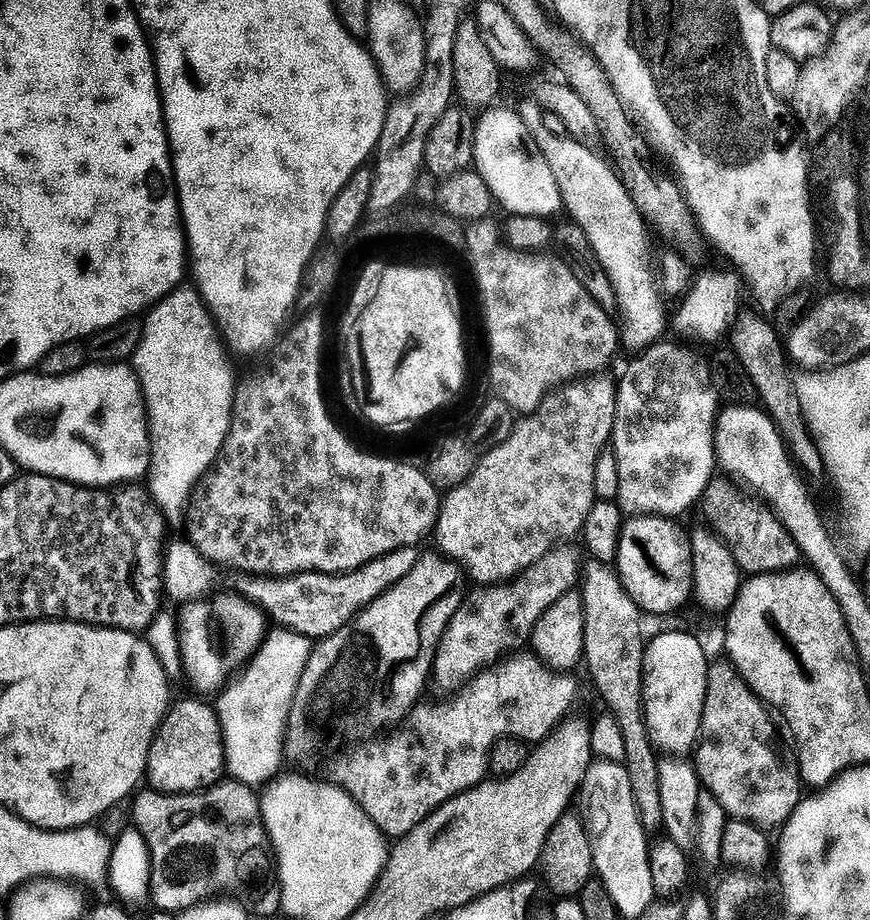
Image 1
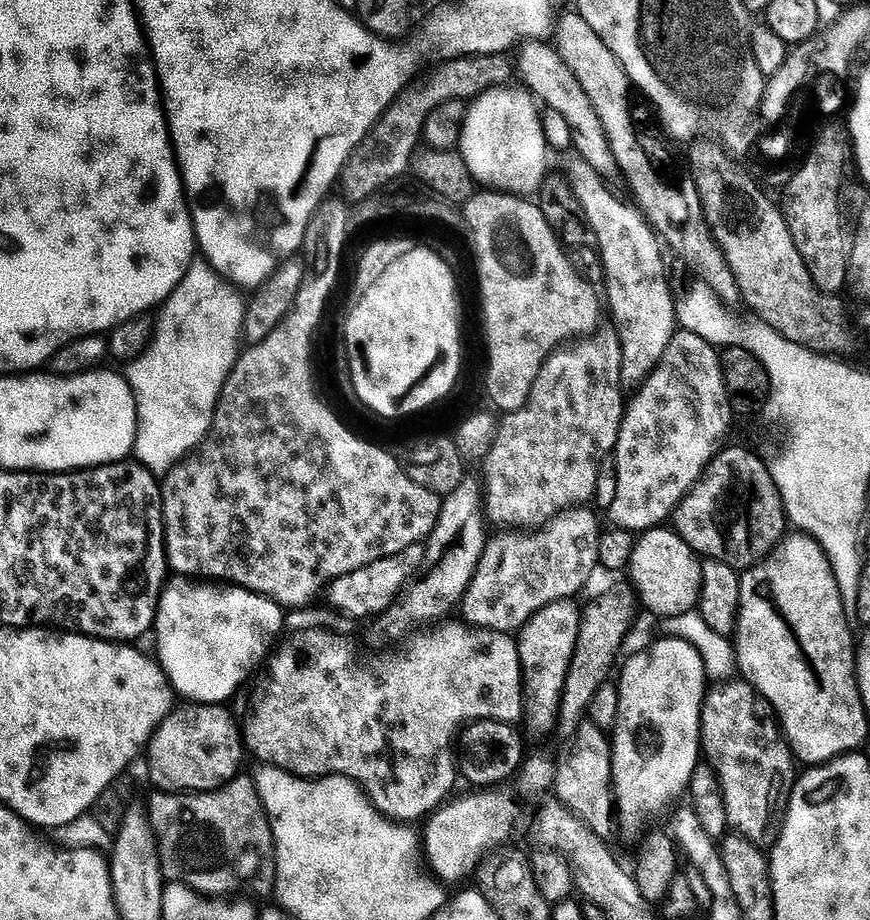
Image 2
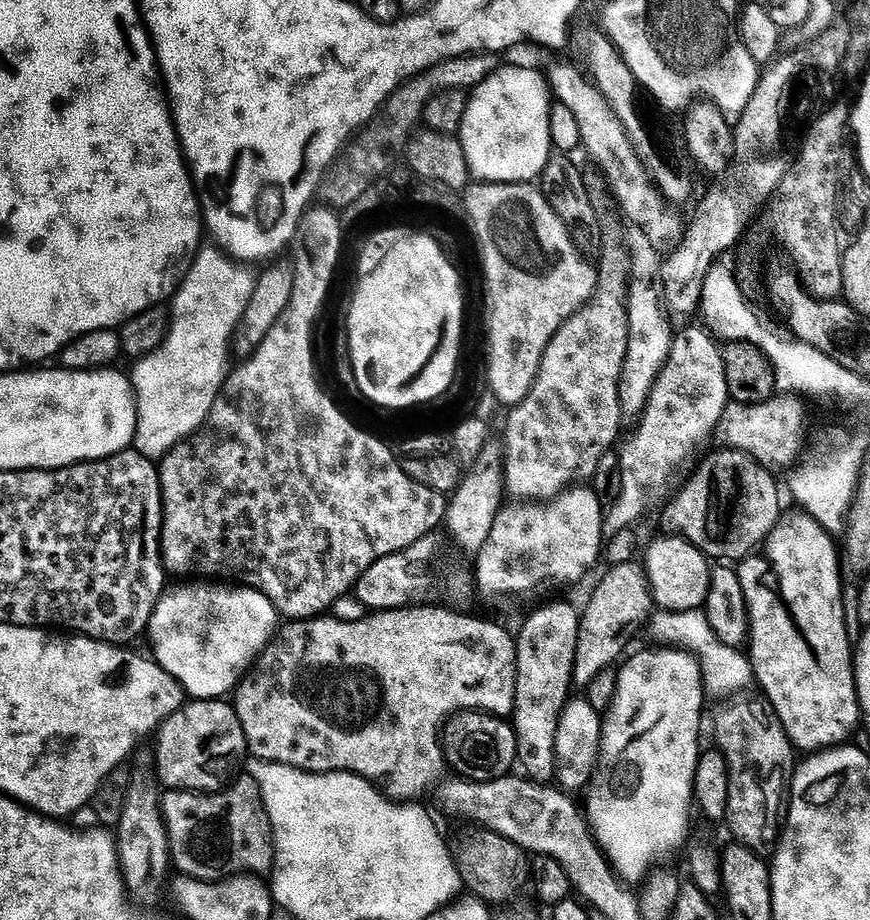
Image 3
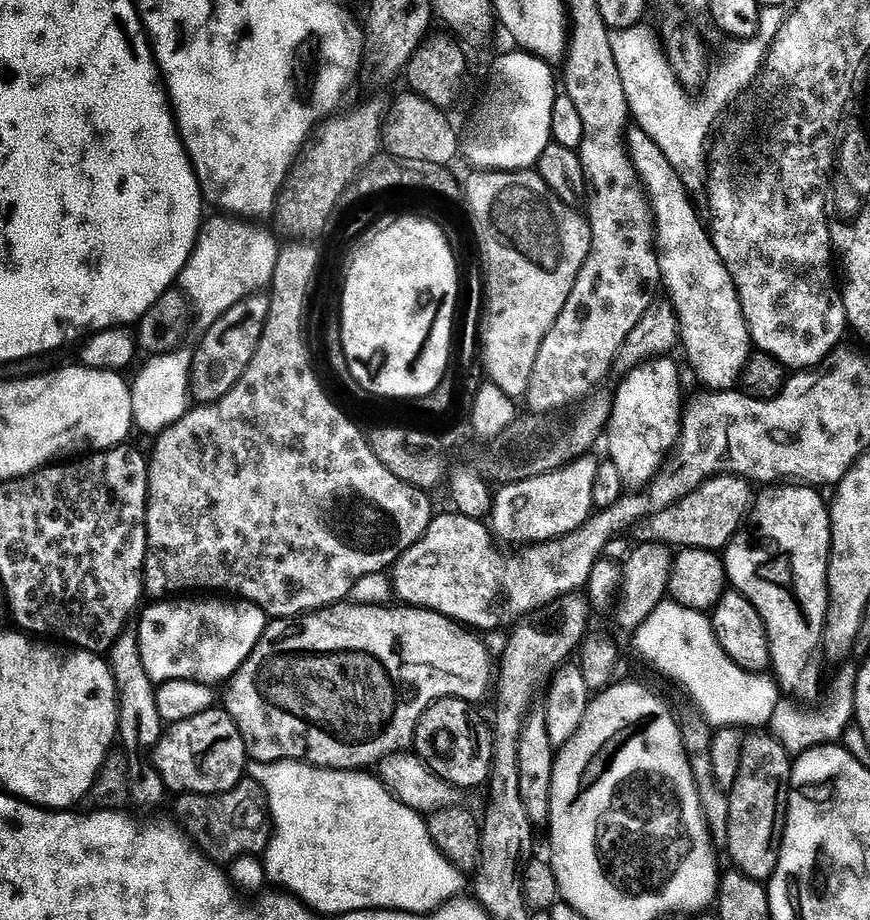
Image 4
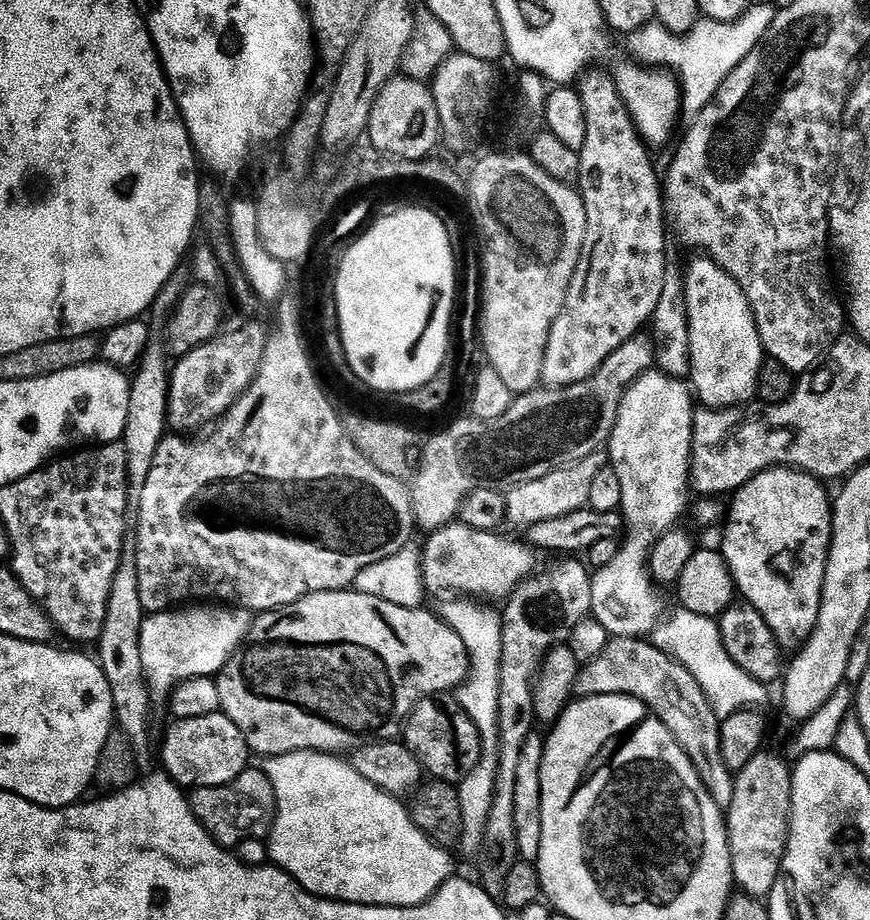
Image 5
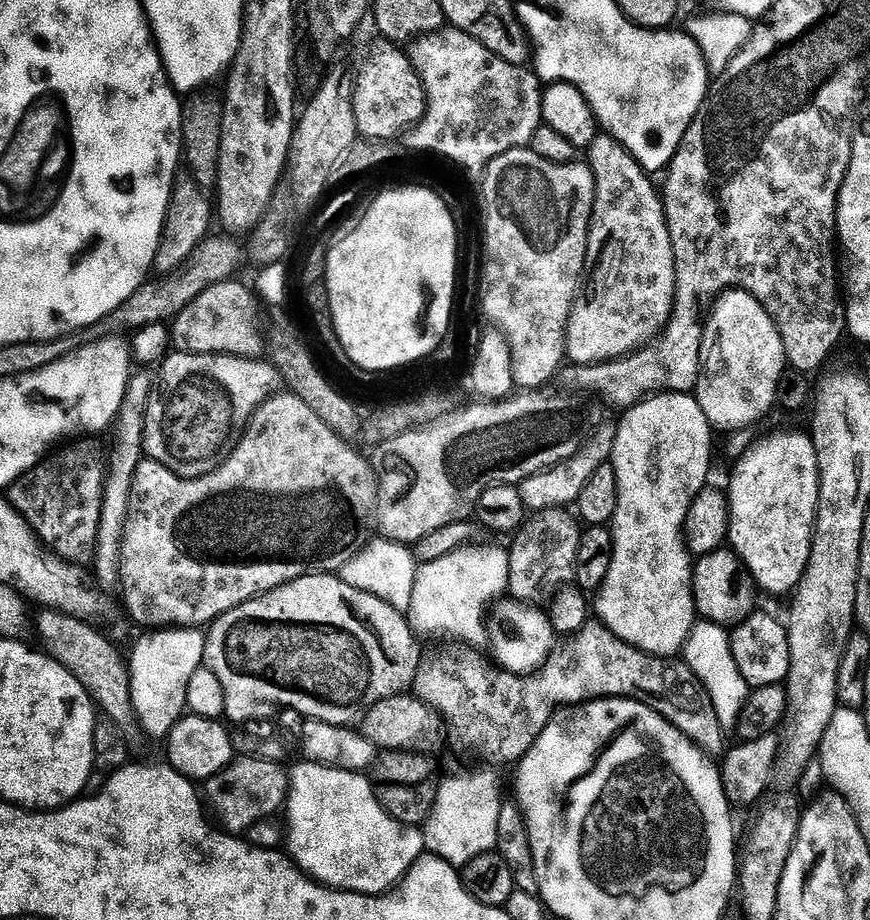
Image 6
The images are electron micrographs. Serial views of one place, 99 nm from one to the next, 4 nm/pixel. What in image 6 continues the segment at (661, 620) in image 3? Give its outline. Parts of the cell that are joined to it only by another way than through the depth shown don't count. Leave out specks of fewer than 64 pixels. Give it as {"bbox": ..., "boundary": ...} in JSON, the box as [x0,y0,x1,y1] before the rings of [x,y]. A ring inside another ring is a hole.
{"bbox":[682,622,750,730],"boundary":[[[698,622],[692,627],[692,632],[684,644],[682,659],[708,692],[710,702],[713,703],[714,711],[722,728],[725,730],[735,729],[744,709],[744,703],[748,701],[750,689],[738,670],[738,662],[734,662],[729,633],[721,625]]]}

